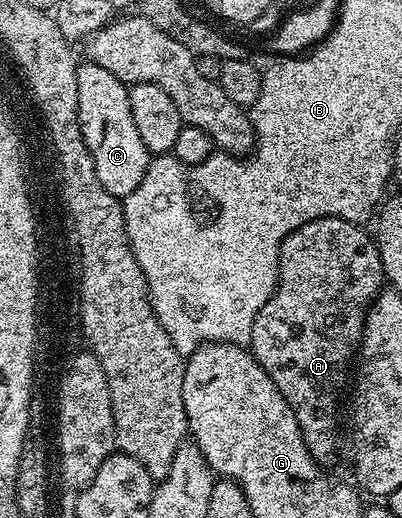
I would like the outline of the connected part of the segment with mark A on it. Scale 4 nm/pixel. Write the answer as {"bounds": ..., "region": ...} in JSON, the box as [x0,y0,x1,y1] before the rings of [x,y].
{"bounds":[250,217,385,463],"region":[[[337,217],[314,219],[302,227],[291,230],[287,239],[280,245],[280,275],[276,279],[276,289],[272,292],[272,297],[264,304],[262,311],[258,311],[258,315],[254,319],[250,352],[257,363],[270,375],[270,379],[274,379],[274,383],[278,387],[278,391],[282,391],[286,403],[290,403],[290,407],[294,411],[294,419],[298,419],[298,427],[302,431],[302,439],[306,443],[310,455],[321,463],[327,463],[336,453],[336,407],[338,405],[336,393],[344,385],[344,372],[348,369],[348,361],[351,357],[353,360],[357,347],[362,340],[367,309],[379,296],[385,281],[384,268],[380,258],[380,247],[370,236],[369,230],[367,233],[364,227],[361,227],[355,221],[343,221]]]}

